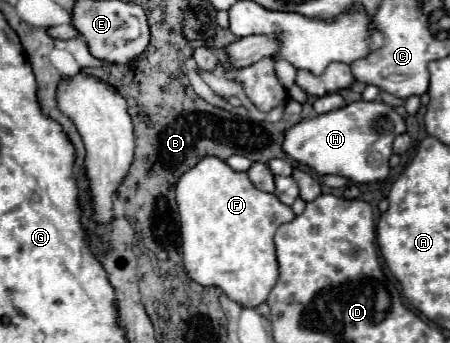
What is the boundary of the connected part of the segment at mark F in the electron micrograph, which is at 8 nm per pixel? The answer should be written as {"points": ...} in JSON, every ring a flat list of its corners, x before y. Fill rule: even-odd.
{"points":[[214,155,200,159,194,167,182,173,176,185,176,201,180,209,182,259,188,275,200,285,220,287,232,301,238,301,242,307,258,307,260,303,264,303,278,279,274,233,282,223,294,219,292,209,280,203,274,193,256,189,246,173,230,169,226,161]]}

